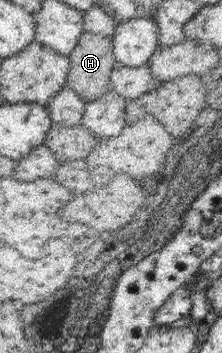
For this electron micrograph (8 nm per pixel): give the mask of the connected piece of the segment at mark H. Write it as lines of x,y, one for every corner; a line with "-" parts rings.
85,32
69,58
67,85
85,102
95,101
108,92
109,78
118,65
110,36

